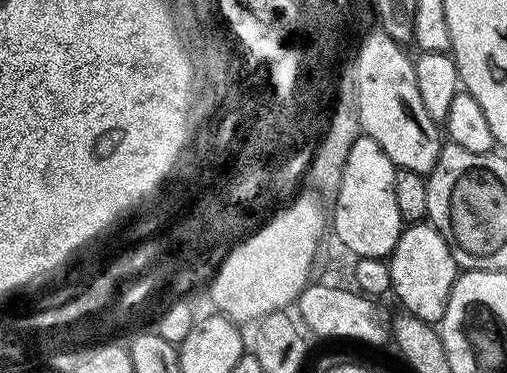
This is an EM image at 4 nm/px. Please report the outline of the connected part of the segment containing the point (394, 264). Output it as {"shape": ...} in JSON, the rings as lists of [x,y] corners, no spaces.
{"shape":[[[427,221],[408,224],[400,231],[400,239],[388,262],[391,293],[404,305],[407,313],[418,320],[439,324],[444,318],[450,292],[458,277],[458,267],[446,240]]]}

